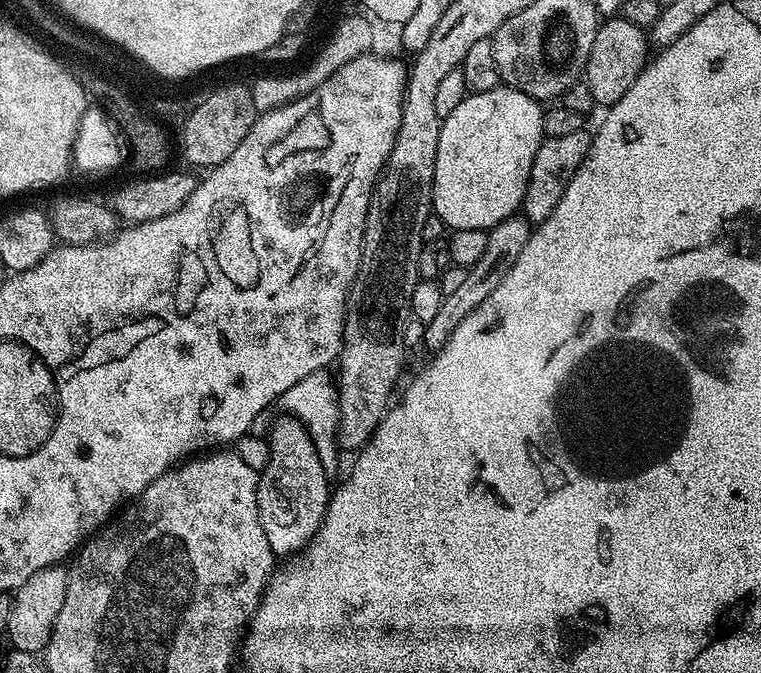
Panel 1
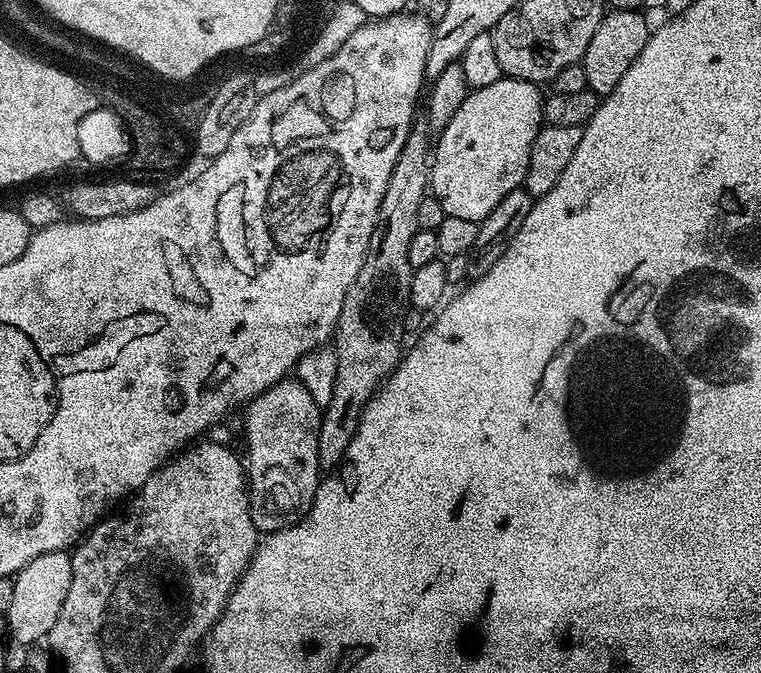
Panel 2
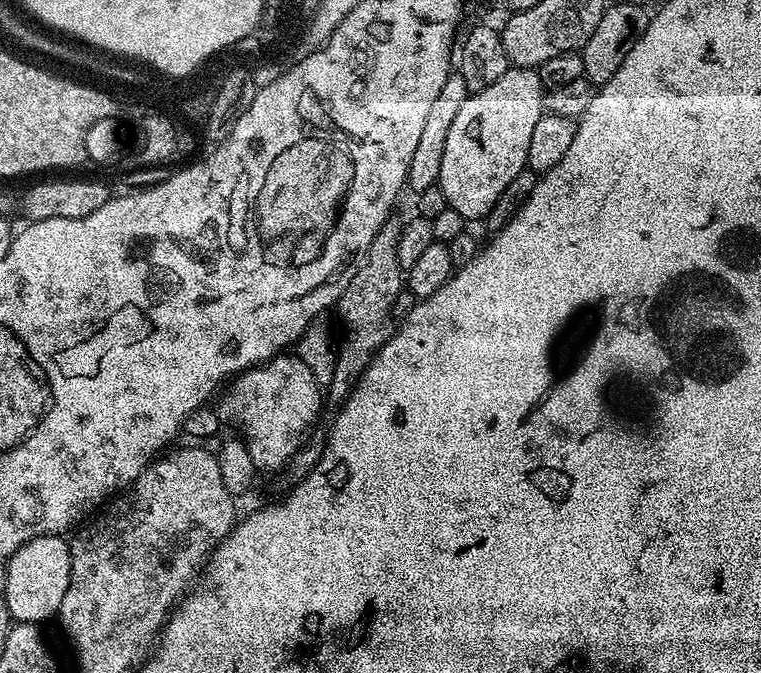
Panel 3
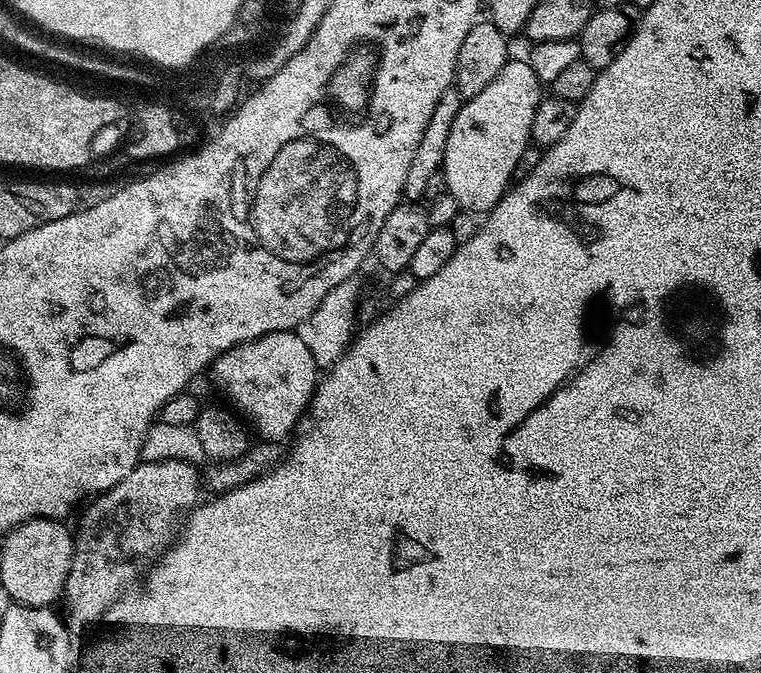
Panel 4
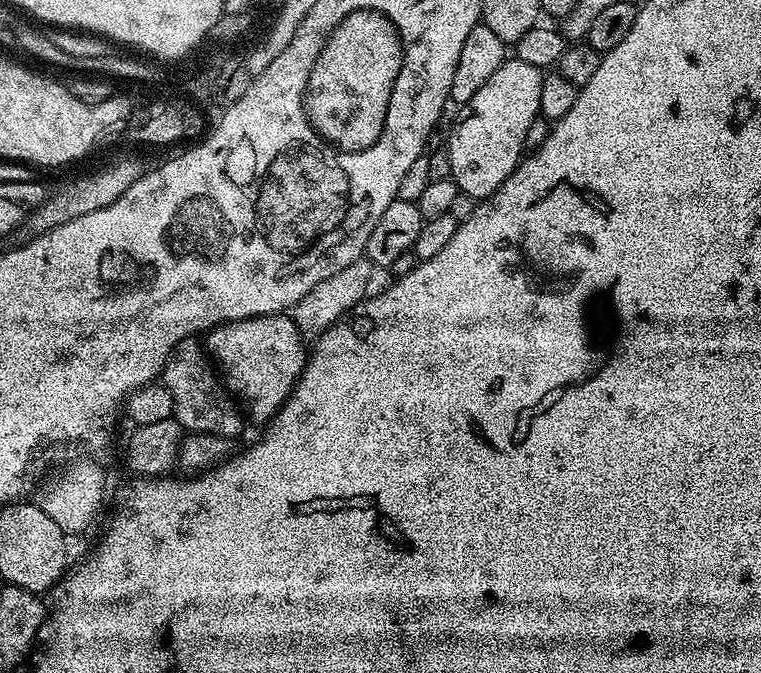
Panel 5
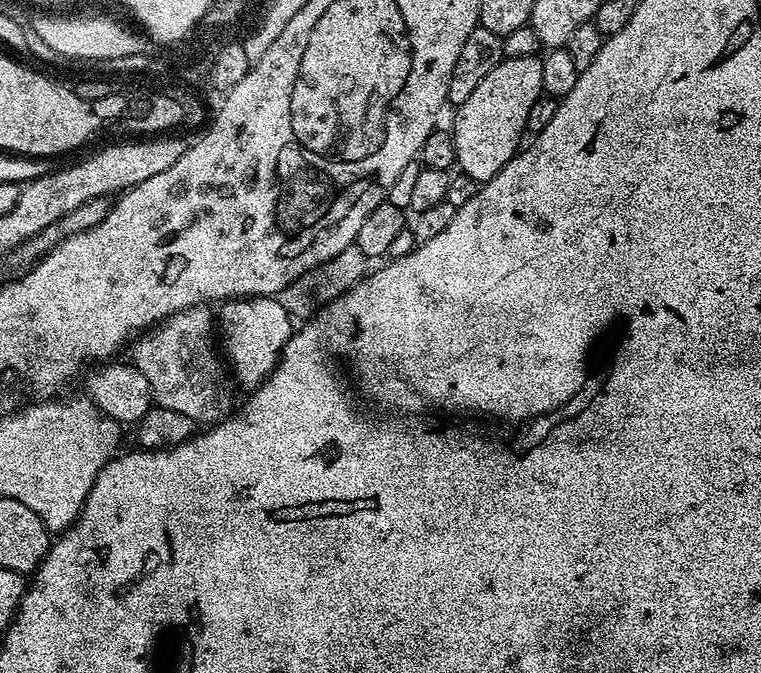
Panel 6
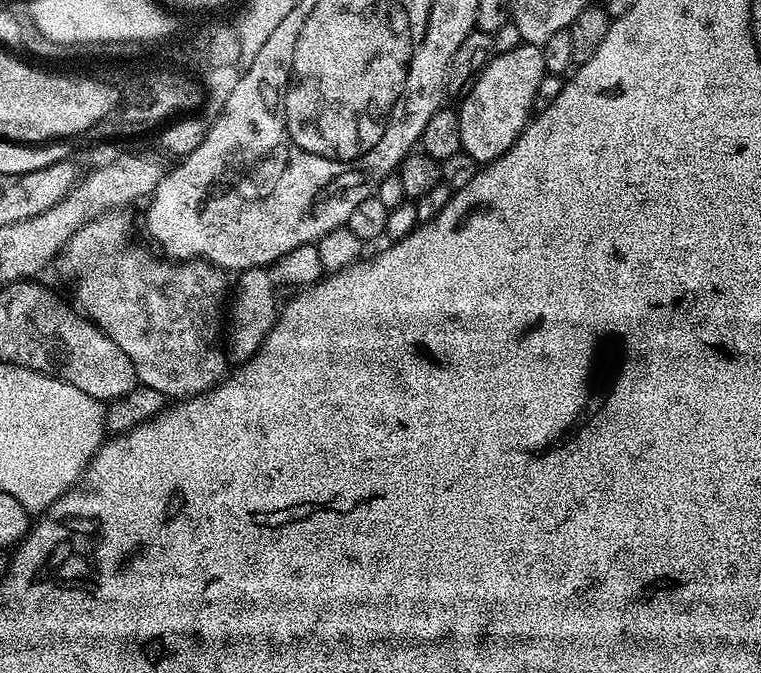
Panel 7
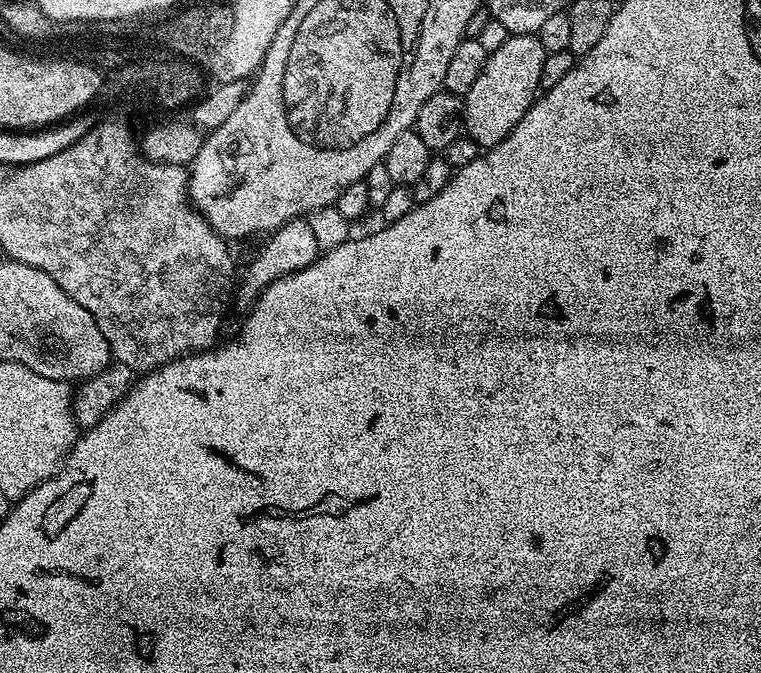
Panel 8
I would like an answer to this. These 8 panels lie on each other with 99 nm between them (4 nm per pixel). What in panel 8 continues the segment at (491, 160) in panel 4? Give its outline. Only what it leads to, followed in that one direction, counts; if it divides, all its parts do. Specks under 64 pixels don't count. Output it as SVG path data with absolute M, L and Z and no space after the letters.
M508 35L498 50L488 53L488 61L474 81L474 86L462 98L464 101L464 132L481 149L487 150L502 142L518 122L522 114L530 110L541 91L542 62L546 53L539 35Z

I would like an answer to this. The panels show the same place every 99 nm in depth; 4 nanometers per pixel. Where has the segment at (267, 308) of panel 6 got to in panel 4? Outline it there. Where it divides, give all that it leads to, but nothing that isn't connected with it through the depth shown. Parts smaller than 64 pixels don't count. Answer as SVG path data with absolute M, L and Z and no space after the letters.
M294 330L259 336L250 342L226 350L212 364L210 375L213 382L224 391L225 398L237 408L235 411L250 425L251 431L255 435L257 432L260 435L257 437L264 442L277 442L276 440L284 440L287 436L289 439L290 434L295 433L300 417L308 409L318 383L314 354L310 354L310 349L304 345L302 338L298 338Z

